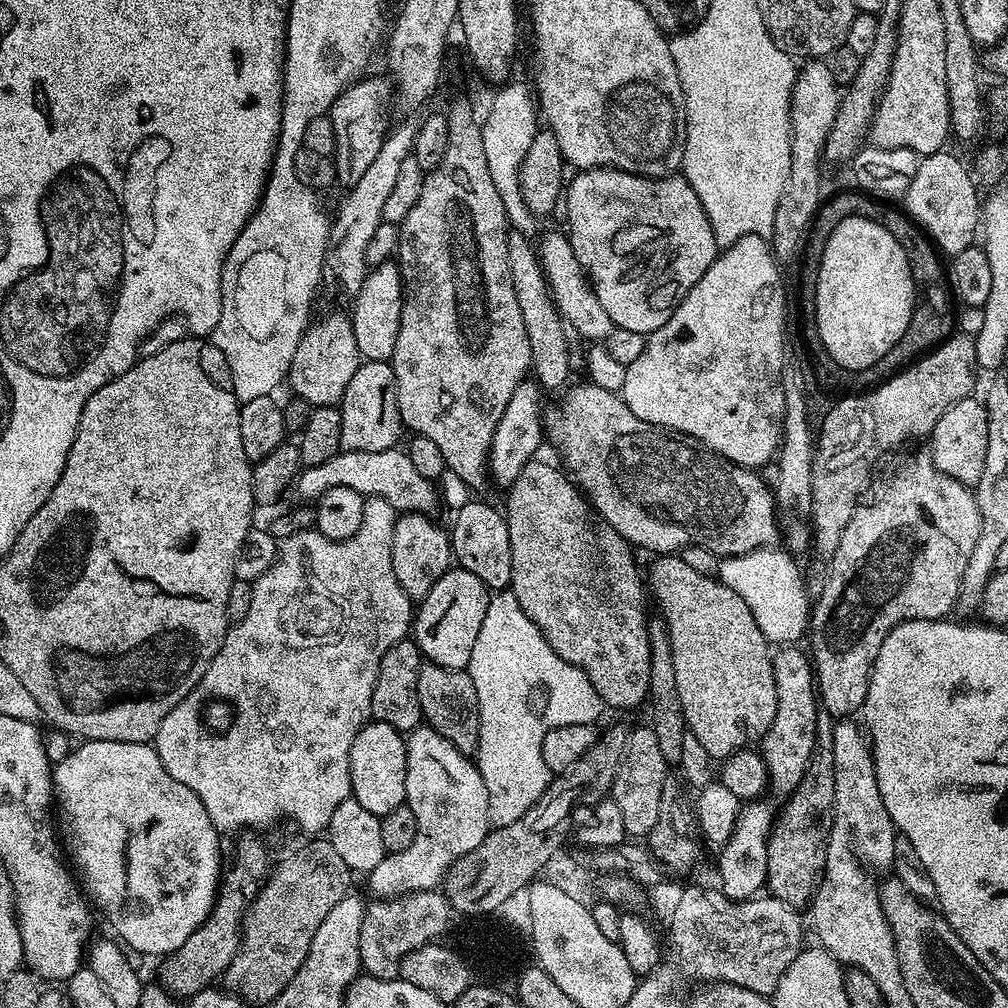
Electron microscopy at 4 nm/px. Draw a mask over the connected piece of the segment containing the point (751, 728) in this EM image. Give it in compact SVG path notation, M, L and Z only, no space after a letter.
M656 558L652 565L646 570L646 584L650 589L650 596L656 599L656 604L660 607L659 615L662 617L665 626L668 628L670 649L673 651L674 673L675 681L678 686L678 695L682 702L682 714L687 724L687 731L699 742L702 742L703 749L712 757L713 761L722 762L730 754L734 754L739 748L745 747L748 740L755 741L757 738L763 737L767 732L768 727L774 722L776 717L776 683L774 682L774 672L772 670L773 653L770 649L770 643L766 637L763 636L762 630L758 628L757 622L754 620L754 614L750 612L750 607L730 589L729 586L715 575L707 576L698 570L693 570L692 567L686 566L684 561L680 558Z

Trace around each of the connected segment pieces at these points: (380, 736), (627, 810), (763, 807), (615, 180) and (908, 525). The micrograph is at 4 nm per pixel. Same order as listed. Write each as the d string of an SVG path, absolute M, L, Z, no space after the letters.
M372 720L364 725L362 730L358 730L358 738L354 738L354 746L350 746L350 786L352 787L351 799L357 800L365 810L370 810L370 814L375 816L385 816L390 814L390 810L398 810L398 806L406 803L406 758L404 757L405 737L394 726L386 726L386 722Z
M650 726L644 728L631 729L627 737L627 744L624 747L624 755L621 758L620 765L617 768L616 777L614 777L610 789L610 799L618 802L618 810L622 814L622 826L629 837L640 836L647 837L650 830L654 830L654 822L658 822L658 809L662 798L662 786L664 781L669 779L670 767L663 760L661 748L658 747L658 741L655 738L654 730Z
M757 798L747 801L741 807L735 828L728 835L728 841L719 849L720 881L718 881L718 887L730 900L751 900L766 885L767 842L774 821L774 808L772 810L766 801L767 799Z
M585 168L575 173L576 177L569 179L566 184L566 199L562 208L568 211L568 228L566 235L568 241L574 246L574 254L584 271L588 273L588 279L592 282L592 289L598 294L598 302L602 302L602 310L610 314L613 325L617 329L625 328L631 332L643 332L645 334L658 330L674 314L674 310L684 301L684 295L710 270L710 266L718 255L718 245L714 238L714 230L710 226L710 218L706 218L706 210L702 210L702 202L698 202L698 194L685 180L683 175L670 176L635 176L629 172L623 172L617 168Z
M927 451L920 452L913 458L912 465L889 486L888 493L877 504L872 504L869 508L864 507L857 507L856 512L850 518L850 522L842 534L842 542L838 542L838 550L832 555L832 559L827 565L822 594L815 597L810 608L810 638L812 636L810 659L814 665L814 675L818 683L818 700L822 708L828 711L833 718L848 718L854 714L851 712L859 713L863 709L864 699L868 693L870 674L873 672L872 664L882 655L886 634L890 634L890 630L894 626L907 620L921 618L938 620L947 617L951 613L948 611L957 607L962 586L962 574L966 574L966 562L970 562L970 554L974 554L974 542L978 542L978 534L982 530L982 514L978 514L975 491L969 485L942 474L942 470L938 470L938 466L934 466L931 455Z

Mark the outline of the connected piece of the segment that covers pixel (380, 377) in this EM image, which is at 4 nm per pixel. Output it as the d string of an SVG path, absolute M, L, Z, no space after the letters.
M364 360L350 378L338 405L342 414L341 449L346 452L377 452L397 447L401 442L400 411L396 397L396 379L391 363L386 360Z

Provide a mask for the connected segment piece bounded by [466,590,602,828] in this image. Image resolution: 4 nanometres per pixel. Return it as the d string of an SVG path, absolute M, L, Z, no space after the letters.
M510 590L497 591L489 599L486 618L482 618L482 630L478 630L466 671L478 694L478 746L474 763L482 774L482 782L486 782L486 794L490 798L488 823L492 828L509 826L538 802L554 777L546 762L542 762L542 738L546 738L550 730L564 726L564 720L581 720L584 724L584 716L592 716L599 721L602 701L581 668L554 654L534 622L526 618Z

